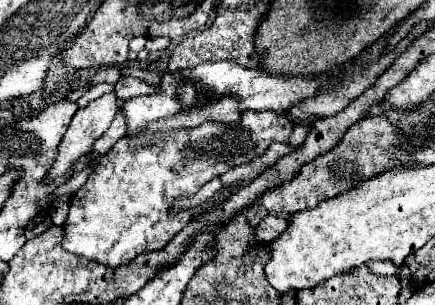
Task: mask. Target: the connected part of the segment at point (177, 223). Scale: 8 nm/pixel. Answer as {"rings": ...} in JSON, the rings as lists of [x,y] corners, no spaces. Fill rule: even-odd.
{"rings":[[[244,111],[242,123],[238,125],[206,123],[206,125],[200,125],[198,129],[178,131],[168,137],[162,137],[156,145],[150,145],[150,147],[134,147],[130,137],[122,137],[114,145],[114,149],[110,149],[110,153],[106,153],[106,157],[100,159],[98,167],[88,177],[86,185],[72,197],[68,221],[64,223],[66,235],[64,235],[62,247],[70,253],[82,255],[86,259],[98,261],[108,267],[126,265],[126,261],[132,261],[134,257],[146,251],[158,251],[188,225],[190,217],[194,217],[194,211],[178,213],[176,217],[170,215],[168,209],[174,203],[174,199],[192,197],[210,179],[226,173],[236,165],[242,165],[260,157],[272,141],[300,147],[308,133],[310,133],[308,125],[294,125],[282,113]]]}

